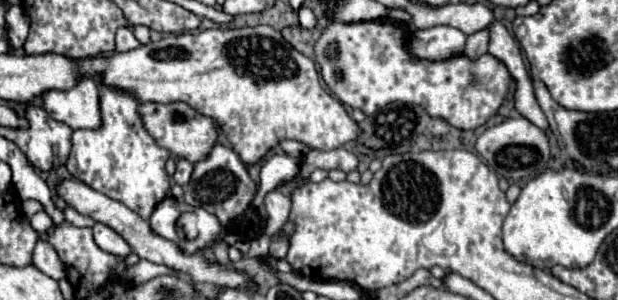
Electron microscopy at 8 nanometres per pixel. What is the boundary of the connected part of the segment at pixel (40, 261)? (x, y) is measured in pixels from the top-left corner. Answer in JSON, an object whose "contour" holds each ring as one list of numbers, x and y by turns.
{"contour":[[38,242,36,244,36,250,34,250,34,266,38,270,42,270,46,276,54,278,54,280,66,278,64,264,60,262,58,254,54,252,54,248,50,248,50,244,46,244,46,242]]}

